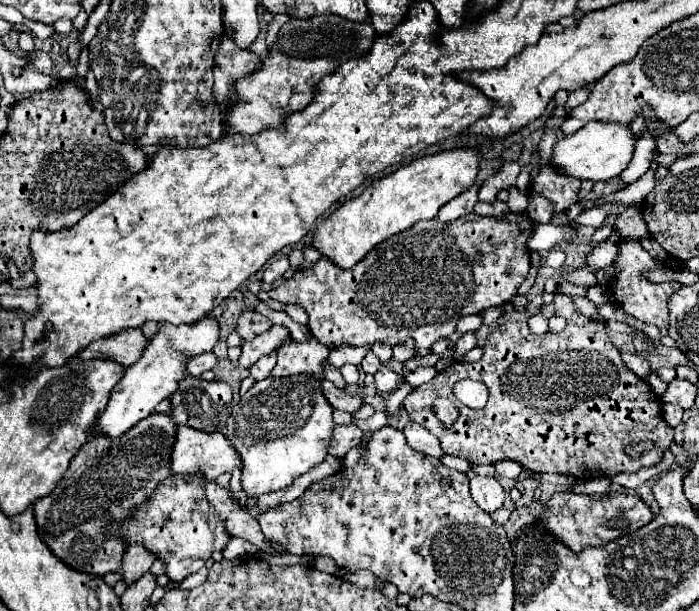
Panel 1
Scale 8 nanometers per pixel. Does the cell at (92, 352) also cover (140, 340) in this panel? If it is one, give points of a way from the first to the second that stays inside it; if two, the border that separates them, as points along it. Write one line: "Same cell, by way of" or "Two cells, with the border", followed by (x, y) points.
Same cell, by way of (99, 355)

